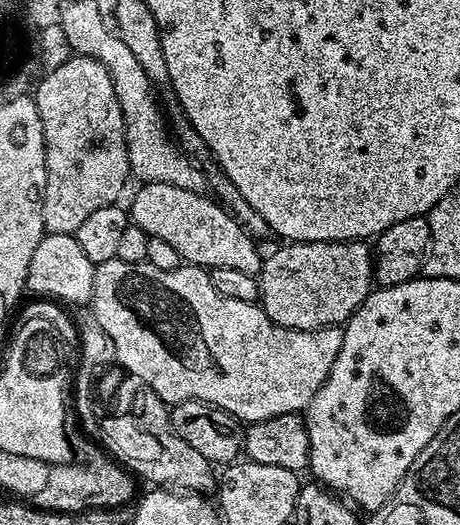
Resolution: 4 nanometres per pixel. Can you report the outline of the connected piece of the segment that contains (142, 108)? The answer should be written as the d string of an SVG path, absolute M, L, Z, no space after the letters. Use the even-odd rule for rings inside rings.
M146 77L143 81L134 81L132 85L124 83L124 87L120 87L120 95L116 95L122 115L128 115L128 125L124 125L124 135L131 174L135 178L139 177L137 180L142 183L148 181L172 183L172 187L184 187L184 191L206 193L208 189L206 173L188 162L191 160L183 156L179 146L171 139L167 124L158 115L158 107L154 103L150 89L152 82Z

